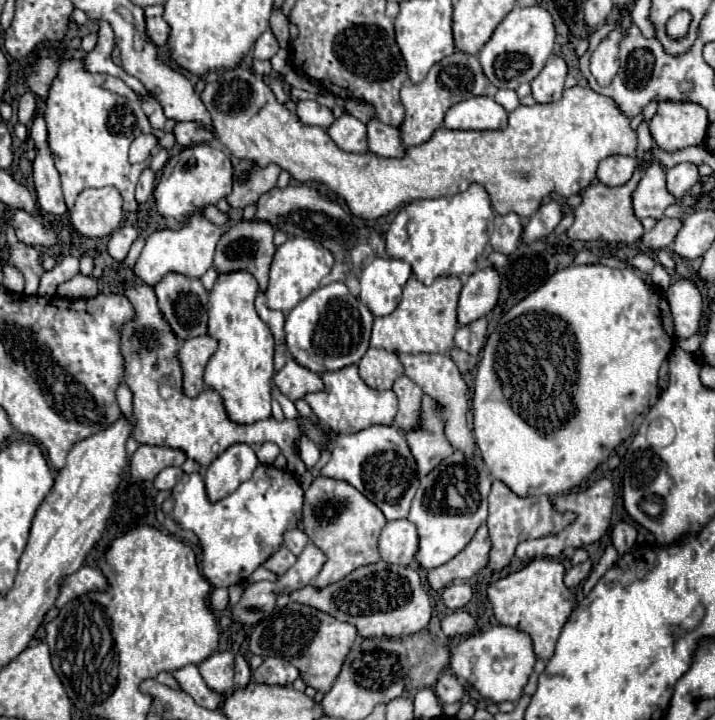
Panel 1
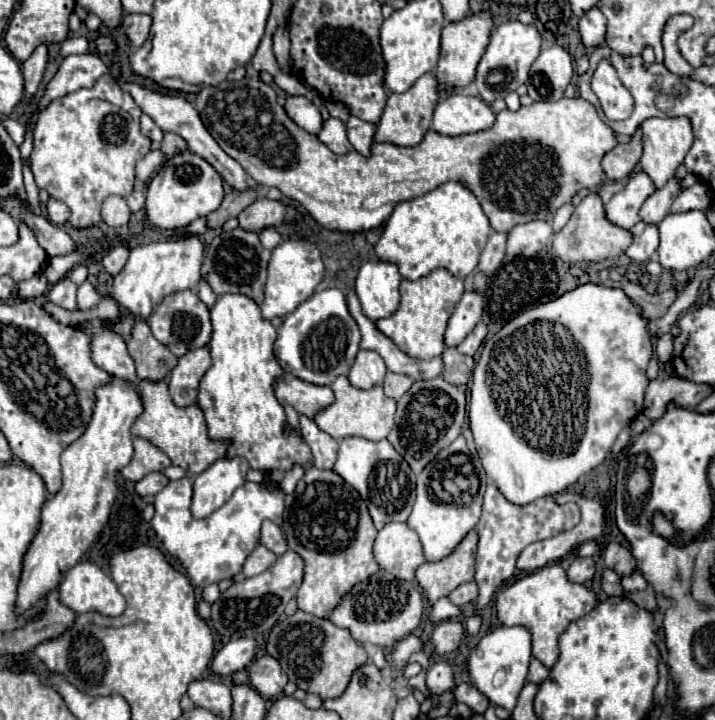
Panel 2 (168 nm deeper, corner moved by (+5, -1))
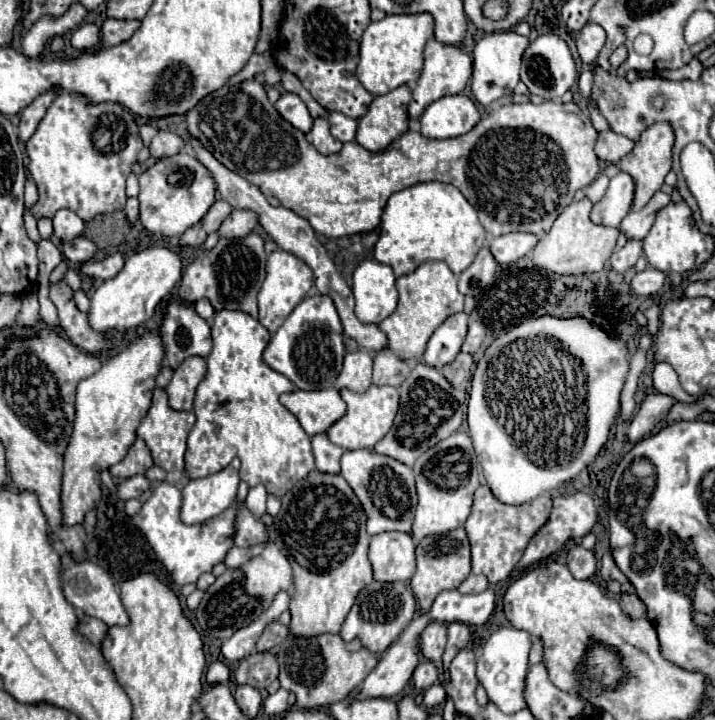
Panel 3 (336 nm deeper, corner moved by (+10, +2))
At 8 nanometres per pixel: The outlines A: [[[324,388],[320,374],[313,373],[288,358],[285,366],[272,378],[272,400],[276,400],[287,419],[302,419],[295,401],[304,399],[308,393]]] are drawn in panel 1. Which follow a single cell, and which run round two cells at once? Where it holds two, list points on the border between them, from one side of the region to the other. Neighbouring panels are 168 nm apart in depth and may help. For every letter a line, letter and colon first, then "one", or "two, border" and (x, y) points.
A: two, border (272, 384), (284, 396), (294, 401)

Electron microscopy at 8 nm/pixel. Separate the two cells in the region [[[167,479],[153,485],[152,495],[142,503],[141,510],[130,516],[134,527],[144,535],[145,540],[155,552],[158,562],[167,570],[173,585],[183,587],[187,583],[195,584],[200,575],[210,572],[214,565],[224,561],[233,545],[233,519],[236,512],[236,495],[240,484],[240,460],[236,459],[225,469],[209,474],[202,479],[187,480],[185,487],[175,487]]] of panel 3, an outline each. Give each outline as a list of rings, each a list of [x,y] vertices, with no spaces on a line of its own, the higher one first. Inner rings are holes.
[[[236,459],[225,469],[217,473],[209,474],[202,479],[185,481],[185,487],[181,485],[182,502],[180,507],[180,519],[185,525],[202,524],[221,515],[236,502],[238,485],[240,484],[240,460]]]
[[[167,479],[153,485],[152,495],[142,503],[141,510],[130,516],[134,527],[144,535],[145,540],[155,552],[158,562],[167,570],[173,585],[183,587],[187,583],[195,584],[200,575],[210,572],[214,565],[224,561],[233,545],[233,519],[236,504],[223,511],[221,515],[209,519],[206,523],[185,525],[180,519],[182,502],[181,487],[171,485]]]

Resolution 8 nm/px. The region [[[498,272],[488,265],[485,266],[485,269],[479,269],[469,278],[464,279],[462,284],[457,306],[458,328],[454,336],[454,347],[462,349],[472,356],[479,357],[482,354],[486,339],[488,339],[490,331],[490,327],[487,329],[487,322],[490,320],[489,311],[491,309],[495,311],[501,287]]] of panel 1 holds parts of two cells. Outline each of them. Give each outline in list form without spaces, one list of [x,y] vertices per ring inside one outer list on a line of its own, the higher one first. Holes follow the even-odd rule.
[[[488,265],[464,279],[457,306],[458,326],[489,317],[491,309],[495,311],[501,287],[498,272]]]
[[[481,317],[469,325],[458,326],[454,336],[454,347],[479,357],[488,339],[490,327],[487,329],[487,322],[489,320],[489,317]]]

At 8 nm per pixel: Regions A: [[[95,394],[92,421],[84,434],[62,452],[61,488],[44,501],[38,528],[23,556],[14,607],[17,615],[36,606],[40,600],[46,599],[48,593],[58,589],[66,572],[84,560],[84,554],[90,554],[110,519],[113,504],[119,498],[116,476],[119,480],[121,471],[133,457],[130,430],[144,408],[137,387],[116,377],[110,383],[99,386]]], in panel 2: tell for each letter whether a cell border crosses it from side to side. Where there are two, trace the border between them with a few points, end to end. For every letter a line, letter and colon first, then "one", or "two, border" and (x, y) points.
A: one

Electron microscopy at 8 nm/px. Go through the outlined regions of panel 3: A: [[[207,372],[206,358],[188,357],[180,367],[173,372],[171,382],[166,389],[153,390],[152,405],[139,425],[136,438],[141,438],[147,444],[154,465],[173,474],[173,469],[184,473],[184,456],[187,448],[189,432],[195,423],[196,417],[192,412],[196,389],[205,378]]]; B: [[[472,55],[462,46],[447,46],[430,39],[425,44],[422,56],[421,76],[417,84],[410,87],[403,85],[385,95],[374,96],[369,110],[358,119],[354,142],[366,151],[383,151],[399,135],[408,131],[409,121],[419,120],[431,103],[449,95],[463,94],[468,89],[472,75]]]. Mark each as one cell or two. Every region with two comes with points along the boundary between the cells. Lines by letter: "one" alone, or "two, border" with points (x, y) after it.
A: two, border (164, 389), (167, 395), (167, 403), (173, 409), (191, 412)
B: two, border (411, 87), (411, 96), (406, 107), (410, 120)

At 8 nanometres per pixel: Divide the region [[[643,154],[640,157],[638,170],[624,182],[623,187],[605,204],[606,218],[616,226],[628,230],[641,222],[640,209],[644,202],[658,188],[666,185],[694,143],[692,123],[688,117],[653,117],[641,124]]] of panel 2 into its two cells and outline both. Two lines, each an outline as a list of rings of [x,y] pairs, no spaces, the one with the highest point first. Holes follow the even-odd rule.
[[[653,117],[647,118],[641,124],[643,154],[640,157],[638,168],[646,172],[653,180],[656,189],[662,188],[680,164],[685,161],[686,154],[694,143],[692,123],[688,117]]]
[[[636,170],[623,187],[605,204],[606,218],[616,226],[628,230],[641,222],[640,209],[655,192],[656,186],[646,172]]]

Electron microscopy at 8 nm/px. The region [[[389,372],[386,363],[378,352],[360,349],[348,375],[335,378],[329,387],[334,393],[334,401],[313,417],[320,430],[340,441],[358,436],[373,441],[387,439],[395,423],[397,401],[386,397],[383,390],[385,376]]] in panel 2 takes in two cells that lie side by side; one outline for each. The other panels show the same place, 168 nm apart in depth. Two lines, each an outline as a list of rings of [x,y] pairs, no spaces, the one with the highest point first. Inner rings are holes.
[[[360,349],[347,376],[355,388],[369,390],[383,385],[387,372],[388,367],[378,352]]]
[[[340,375],[329,387],[334,393],[334,401],[329,406],[319,410],[313,417],[320,430],[330,434],[337,442],[351,436],[373,441],[387,439],[392,427],[394,427],[397,401],[386,397],[383,385],[362,390],[352,386],[347,375]]]

